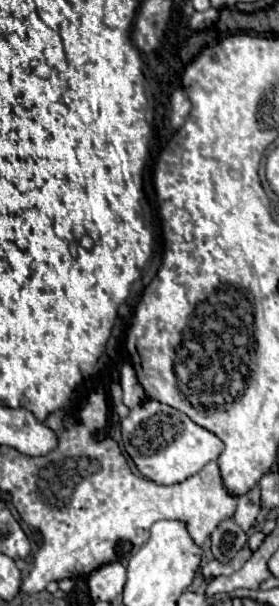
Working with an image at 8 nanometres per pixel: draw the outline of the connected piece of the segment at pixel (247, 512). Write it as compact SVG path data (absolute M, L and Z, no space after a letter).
M253 485L249 489L249 493L241 495L237 501L237 511L235 511L235 519L241 525L243 531L249 531L255 523L255 517L259 515L259 487Z

